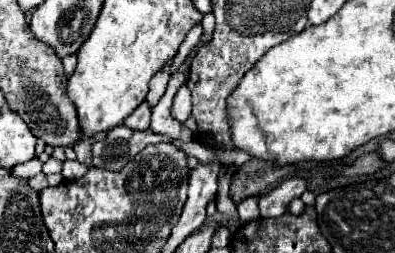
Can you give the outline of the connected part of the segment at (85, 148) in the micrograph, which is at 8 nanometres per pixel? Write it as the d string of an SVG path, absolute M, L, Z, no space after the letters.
M97 134L97 136L89 138L89 140L79 140L79 142L73 146L73 150L75 150L75 154L77 154L77 160L83 162L83 164L91 164L91 144L93 144L95 140L103 140L103 138L105 138L105 134Z

